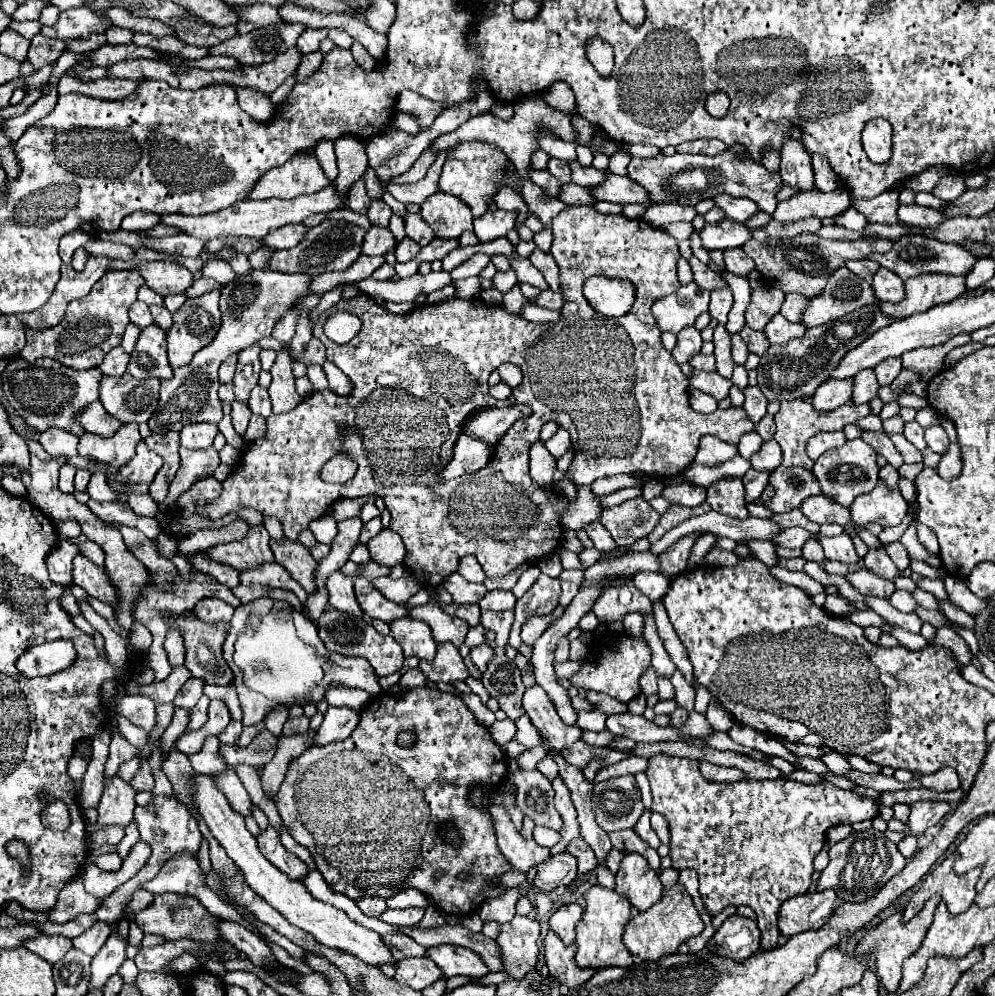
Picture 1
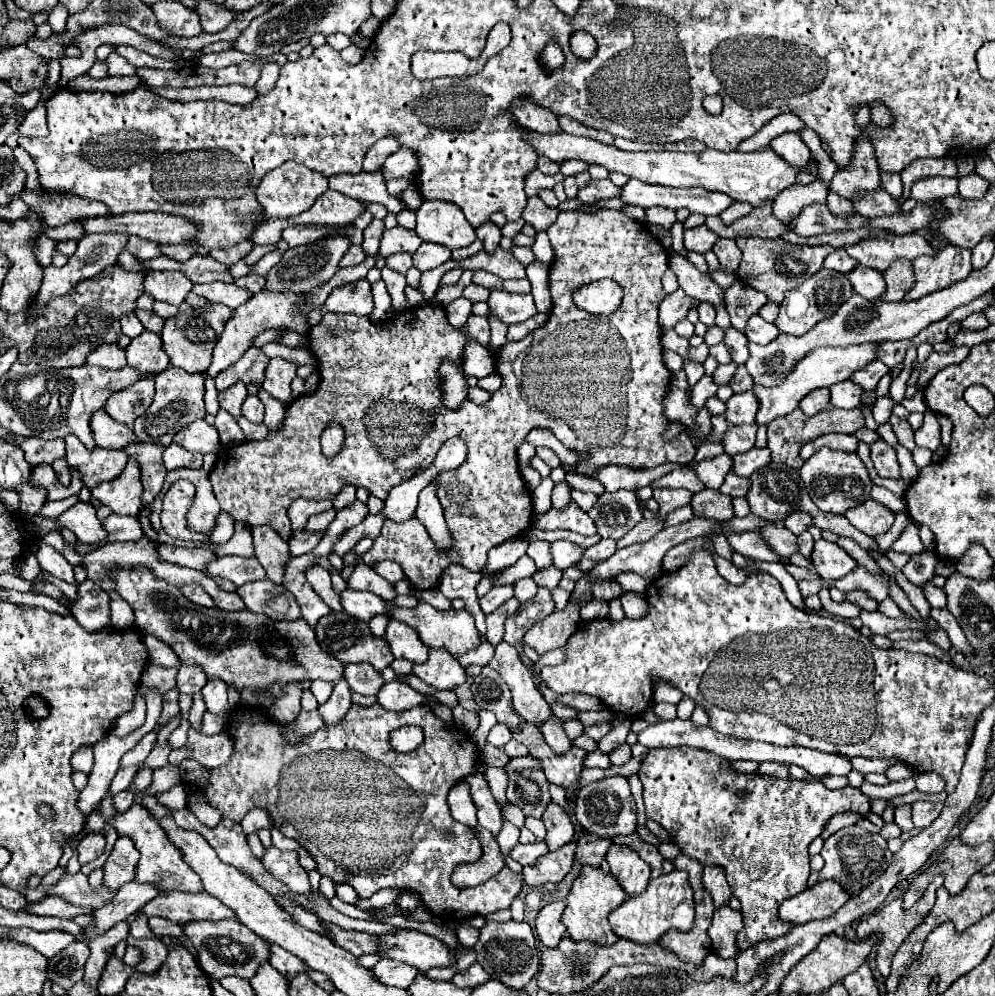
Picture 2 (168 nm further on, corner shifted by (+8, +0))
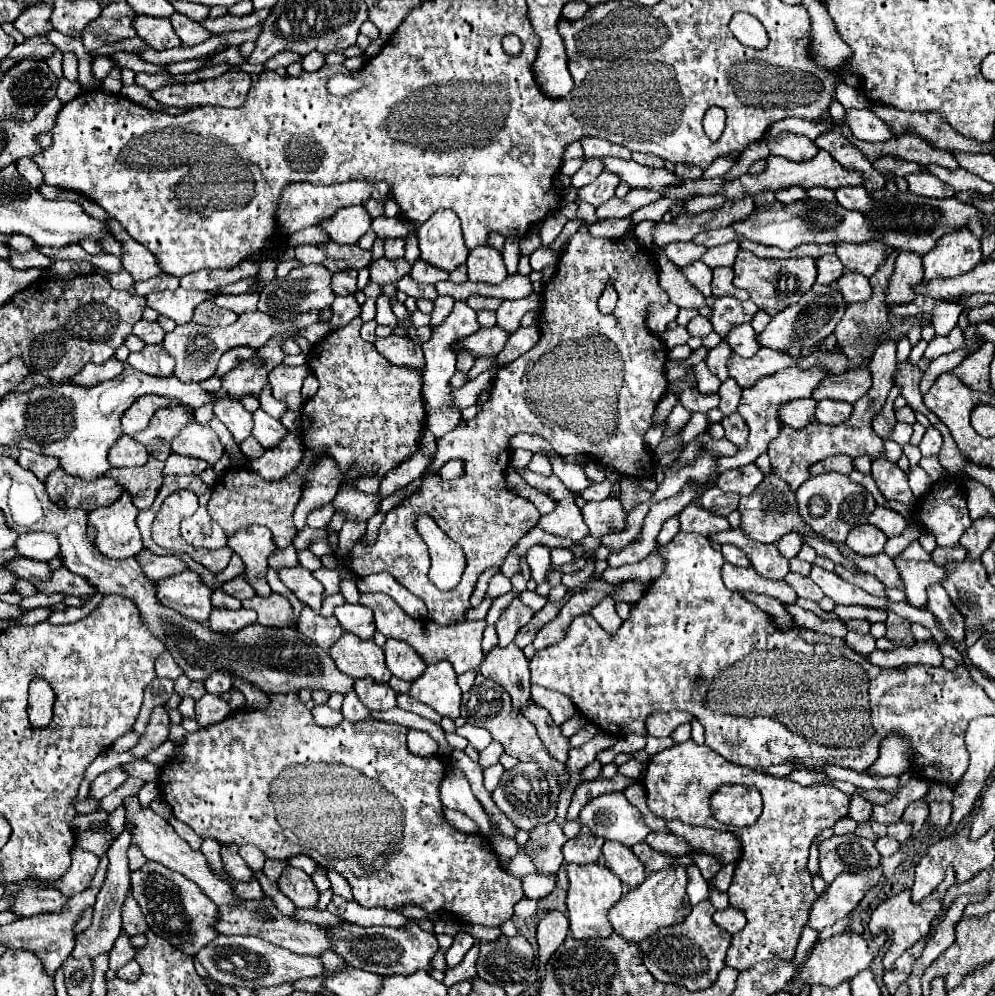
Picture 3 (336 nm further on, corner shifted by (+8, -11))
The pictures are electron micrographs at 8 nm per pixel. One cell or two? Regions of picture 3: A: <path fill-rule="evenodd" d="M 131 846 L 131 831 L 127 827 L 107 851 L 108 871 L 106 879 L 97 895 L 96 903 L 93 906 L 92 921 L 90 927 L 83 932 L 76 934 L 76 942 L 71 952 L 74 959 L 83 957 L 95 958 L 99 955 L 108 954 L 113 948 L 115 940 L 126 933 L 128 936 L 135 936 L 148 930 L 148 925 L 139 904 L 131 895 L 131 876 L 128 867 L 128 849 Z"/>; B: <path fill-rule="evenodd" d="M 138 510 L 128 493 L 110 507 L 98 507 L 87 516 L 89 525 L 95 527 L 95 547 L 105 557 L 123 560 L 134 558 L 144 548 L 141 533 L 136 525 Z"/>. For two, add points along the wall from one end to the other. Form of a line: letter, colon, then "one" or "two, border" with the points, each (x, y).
A: two, border (129, 891), (121, 907), (122, 932)
B: one

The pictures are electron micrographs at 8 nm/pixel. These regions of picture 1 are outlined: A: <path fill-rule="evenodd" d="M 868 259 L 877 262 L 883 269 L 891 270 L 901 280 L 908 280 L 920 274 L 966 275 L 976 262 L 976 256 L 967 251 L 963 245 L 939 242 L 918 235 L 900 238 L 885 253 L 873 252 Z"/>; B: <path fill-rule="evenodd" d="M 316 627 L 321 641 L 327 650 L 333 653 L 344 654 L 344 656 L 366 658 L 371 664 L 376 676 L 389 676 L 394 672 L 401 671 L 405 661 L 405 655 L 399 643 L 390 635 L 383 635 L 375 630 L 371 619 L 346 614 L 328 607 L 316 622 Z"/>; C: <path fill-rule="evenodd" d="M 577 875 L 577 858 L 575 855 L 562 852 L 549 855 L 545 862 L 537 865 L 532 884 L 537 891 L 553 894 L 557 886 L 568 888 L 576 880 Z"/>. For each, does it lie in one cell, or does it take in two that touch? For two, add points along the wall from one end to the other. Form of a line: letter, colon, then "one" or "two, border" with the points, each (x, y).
A: one
B: one
C: one

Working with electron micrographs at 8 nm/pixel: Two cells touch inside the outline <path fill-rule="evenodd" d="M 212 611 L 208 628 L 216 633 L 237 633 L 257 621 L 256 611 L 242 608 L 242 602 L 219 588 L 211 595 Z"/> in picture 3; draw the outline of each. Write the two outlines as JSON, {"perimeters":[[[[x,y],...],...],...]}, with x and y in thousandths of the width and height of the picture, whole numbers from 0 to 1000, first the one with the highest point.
{"perimeters":[[[[220,590],[213,594],[212,597],[213,610],[240,612],[243,610],[243,604],[237,599],[233,599],[226,595],[225,591]]],[[[213,610],[208,624],[209,631],[217,636],[238,636],[258,623],[257,613],[242,610],[240,612]]]]}

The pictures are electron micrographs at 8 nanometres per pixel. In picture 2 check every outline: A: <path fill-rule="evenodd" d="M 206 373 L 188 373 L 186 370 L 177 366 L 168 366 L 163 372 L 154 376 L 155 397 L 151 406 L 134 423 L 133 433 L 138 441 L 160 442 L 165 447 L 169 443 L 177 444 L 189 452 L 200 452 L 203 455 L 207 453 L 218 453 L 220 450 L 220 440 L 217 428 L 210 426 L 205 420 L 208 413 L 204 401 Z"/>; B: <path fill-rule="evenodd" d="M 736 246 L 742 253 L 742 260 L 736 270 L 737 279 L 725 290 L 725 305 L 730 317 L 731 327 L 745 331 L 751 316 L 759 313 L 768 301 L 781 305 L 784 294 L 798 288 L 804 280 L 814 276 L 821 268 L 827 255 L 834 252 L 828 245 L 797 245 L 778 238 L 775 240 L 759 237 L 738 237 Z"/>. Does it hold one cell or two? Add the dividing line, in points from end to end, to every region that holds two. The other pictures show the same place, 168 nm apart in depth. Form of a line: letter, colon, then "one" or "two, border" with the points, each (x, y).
A: two, border (204, 419), (195, 419), (185, 425), (171, 439), (172, 442)
B: two, border (737, 278), (761, 291), (768, 300)

